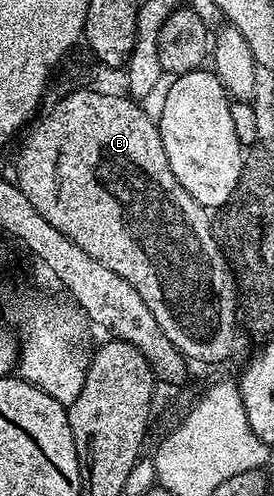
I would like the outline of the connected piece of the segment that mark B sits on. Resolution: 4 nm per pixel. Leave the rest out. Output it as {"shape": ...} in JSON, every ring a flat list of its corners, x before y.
{"shape":[[97,87,87,89,77,89,74,93,68,93,58,105,52,106,48,110,49,114,38,123,33,129,33,134,25,141,25,146,21,149,21,154,17,157,17,165,21,168,21,178,19,184,23,195,31,199,31,207,55,227,55,231,63,231,75,247,83,247,91,259,99,259,103,267,111,267,115,275,123,275,135,291,139,291,143,303,147,303,151,315,155,315,155,323,163,327,163,335,175,343,175,347,181,356,193,361,229,361,232,357,244,358,250,352,249,337,245,334,245,329,239,320,235,319,235,307,239,291,233,286,230,275,226,272,225,264,218,257,217,249,213,248,213,241,210,241,211,213,205,206,195,200,187,190,181,186,179,179,175,179,175,171,171,171,167,151,163,151,163,139,156,120,149,118,149,113,144,109,144,104,138,103,132,96,124,95,120,97,117,93,100,93]]}

